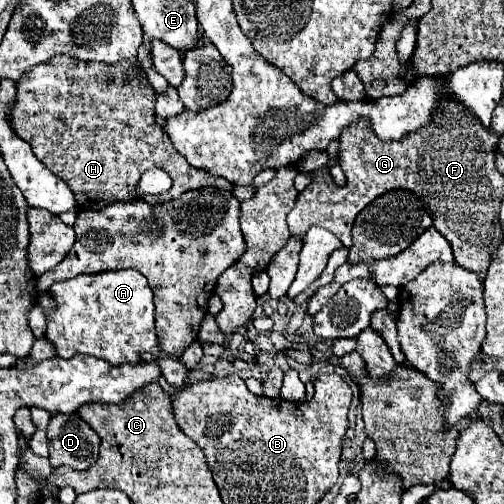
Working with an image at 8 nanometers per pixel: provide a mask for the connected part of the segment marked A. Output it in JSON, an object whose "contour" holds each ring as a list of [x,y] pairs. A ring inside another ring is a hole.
{"contour":[[[115,270],[99,272],[99,274],[79,274],[75,278],[53,284],[47,294],[55,302],[55,310],[47,316],[47,332],[45,338],[57,348],[57,356],[71,358],[75,354],[91,354],[109,364],[137,364],[143,352],[159,354],[155,324],[153,324],[153,292],[147,280],[135,270]]]}

